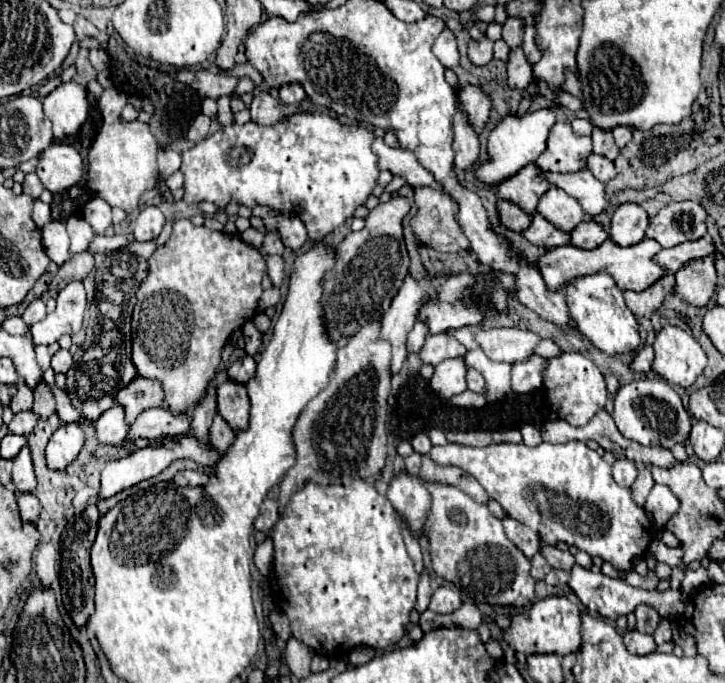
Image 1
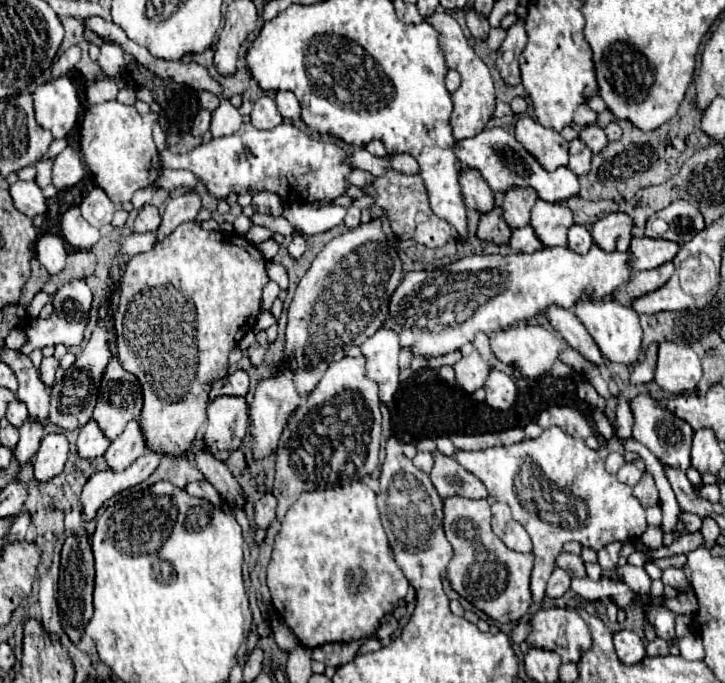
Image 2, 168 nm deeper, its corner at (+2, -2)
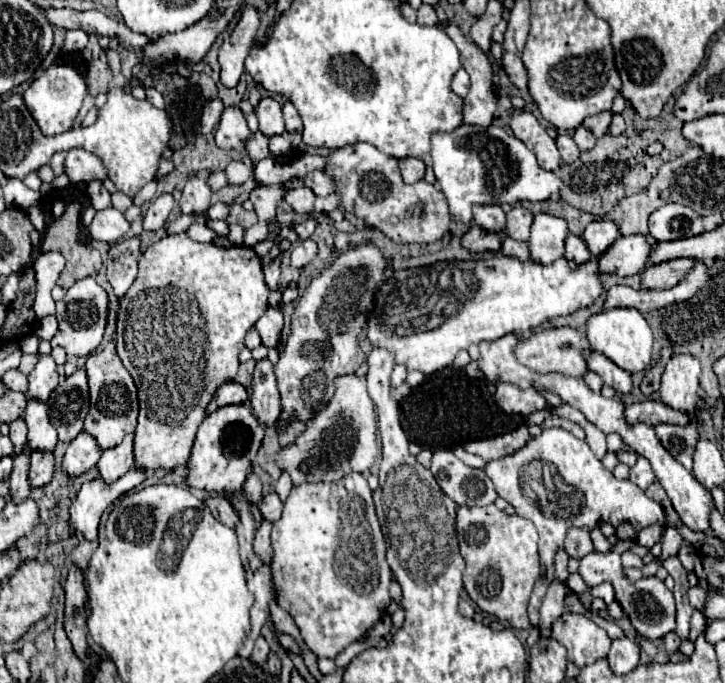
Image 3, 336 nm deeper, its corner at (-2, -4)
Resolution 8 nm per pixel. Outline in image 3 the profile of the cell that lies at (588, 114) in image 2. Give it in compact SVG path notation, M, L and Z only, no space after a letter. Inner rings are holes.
M598 113L598 115L592 115L590 119L586 119L582 125L592 131L596 137L602 137L606 135L608 127L610 127L610 119L612 119L612 113Z

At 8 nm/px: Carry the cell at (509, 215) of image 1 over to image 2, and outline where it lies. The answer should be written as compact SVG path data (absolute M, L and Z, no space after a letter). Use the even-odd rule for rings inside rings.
M494 207L492 211L482 215L482 219L478 223L478 237L482 241L490 241L490 243L496 243L496 245L510 241L512 227L504 221L500 207Z

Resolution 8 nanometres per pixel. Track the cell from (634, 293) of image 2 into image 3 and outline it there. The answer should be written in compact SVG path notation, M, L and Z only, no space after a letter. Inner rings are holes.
M672 259L646 267L646 271L642 271L642 285L646 289L670 289L678 285L692 271L694 265L696 259Z

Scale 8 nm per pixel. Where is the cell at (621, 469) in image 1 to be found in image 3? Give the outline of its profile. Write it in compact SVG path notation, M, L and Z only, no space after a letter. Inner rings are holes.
M638 457L636 465L630 469L630 481L636 483L640 489L648 489L654 483L656 475L646 457Z

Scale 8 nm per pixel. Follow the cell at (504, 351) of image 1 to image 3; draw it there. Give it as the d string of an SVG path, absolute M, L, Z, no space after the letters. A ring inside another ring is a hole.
M552 327L546 331L538 331L526 337L516 347L516 359L536 373L562 373L566 377L584 377L588 371L586 359L592 353L588 339L574 327Z

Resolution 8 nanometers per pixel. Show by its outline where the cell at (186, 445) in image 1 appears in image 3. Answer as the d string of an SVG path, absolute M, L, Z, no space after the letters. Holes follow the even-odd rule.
M130 469L124 477L114 483L102 483L102 479L94 479L84 483L78 491L76 499L70 505L70 529L72 533L82 533L84 539L94 541L98 537L100 517L118 497L126 491L134 489L144 481L146 473L142 469Z

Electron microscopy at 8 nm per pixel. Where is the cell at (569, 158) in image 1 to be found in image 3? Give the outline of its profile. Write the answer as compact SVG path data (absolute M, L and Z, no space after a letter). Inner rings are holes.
M516 113L510 121L510 129L516 139L520 139L530 151L536 155L538 165L546 171L554 171L560 167L562 159L558 155L556 143L552 137L546 135L546 131L540 127L538 119L532 113Z

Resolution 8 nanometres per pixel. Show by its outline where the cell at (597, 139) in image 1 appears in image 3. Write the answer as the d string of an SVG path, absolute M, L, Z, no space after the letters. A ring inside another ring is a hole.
M578 127L576 133L572 135L572 139L574 139L574 143L578 145L580 151L590 151L594 147L594 143L596 143L596 137L584 127Z

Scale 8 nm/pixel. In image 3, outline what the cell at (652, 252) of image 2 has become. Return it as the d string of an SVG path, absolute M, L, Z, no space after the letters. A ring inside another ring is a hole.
M644 235L618 237L600 257L600 273L616 273L620 277L636 275L646 267L646 255L650 255L652 243Z

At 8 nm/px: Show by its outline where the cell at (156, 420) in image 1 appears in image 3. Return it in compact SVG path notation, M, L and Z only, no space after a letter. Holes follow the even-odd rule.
M126 435L120 445L102 451L102 457L96 463L96 469L100 471L100 477L106 483L114 483L124 473L128 473L134 467L134 451L132 451L132 439L134 435Z

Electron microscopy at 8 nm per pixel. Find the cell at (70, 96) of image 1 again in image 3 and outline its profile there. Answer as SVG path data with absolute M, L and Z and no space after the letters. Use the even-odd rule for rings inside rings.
M50 65L22 93L28 111L32 113L34 121L38 123L38 127L44 135L58 135L58 133L68 131L72 127L86 95L88 95L86 77L76 67L70 67L70 65Z

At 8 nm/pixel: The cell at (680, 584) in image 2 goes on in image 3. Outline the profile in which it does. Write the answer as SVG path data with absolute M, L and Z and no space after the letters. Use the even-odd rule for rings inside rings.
M702 585L692 587L692 589L688 591L688 597L690 597L690 605L692 605L694 609L704 611L704 605L706 605L706 599L708 599L708 591L706 591L706 587L702 587Z

